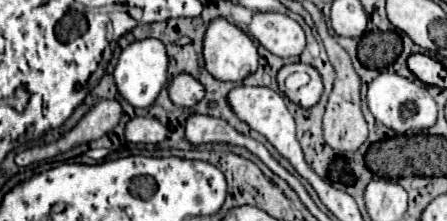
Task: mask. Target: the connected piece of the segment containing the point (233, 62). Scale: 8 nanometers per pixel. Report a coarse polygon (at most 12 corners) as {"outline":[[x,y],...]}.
{"outline":[[218,17],[204,37],[206,71],[240,83],[258,69],[248,35]]}

